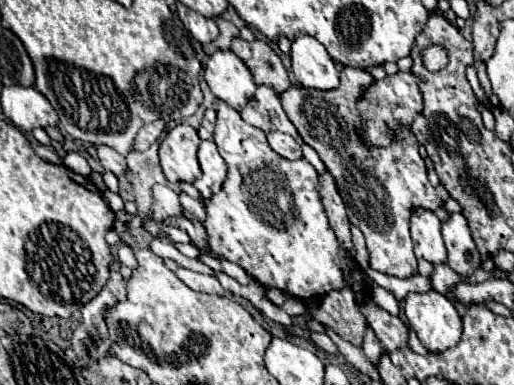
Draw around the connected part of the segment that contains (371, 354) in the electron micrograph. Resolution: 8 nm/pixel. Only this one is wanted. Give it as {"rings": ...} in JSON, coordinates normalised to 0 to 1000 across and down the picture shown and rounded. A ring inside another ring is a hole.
{"rings":[[[714,849],[714,860],[710,860],[710,870],[706,870],[706,896],[702,896],[702,906],[706,906],[710,927],[714,927],[726,948],[737,943],[737,927],[745,922],[745,906],[741,906],[737,881],[726,870],[726,860],[722,860],[718,849]]]}

